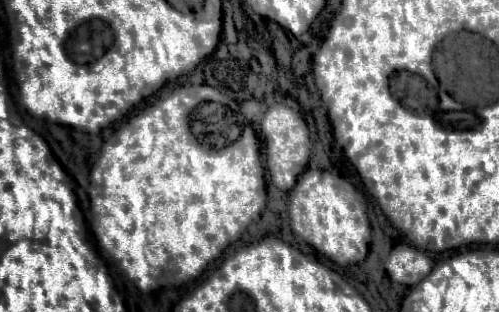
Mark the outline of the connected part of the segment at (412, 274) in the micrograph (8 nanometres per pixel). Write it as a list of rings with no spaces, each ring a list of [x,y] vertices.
[[[397,244],[385,260],[385,270],[389,278],[405,286],[421,282],[431,272],[431,268],[433,262],[427,258],[427,254],[411,244]]]

